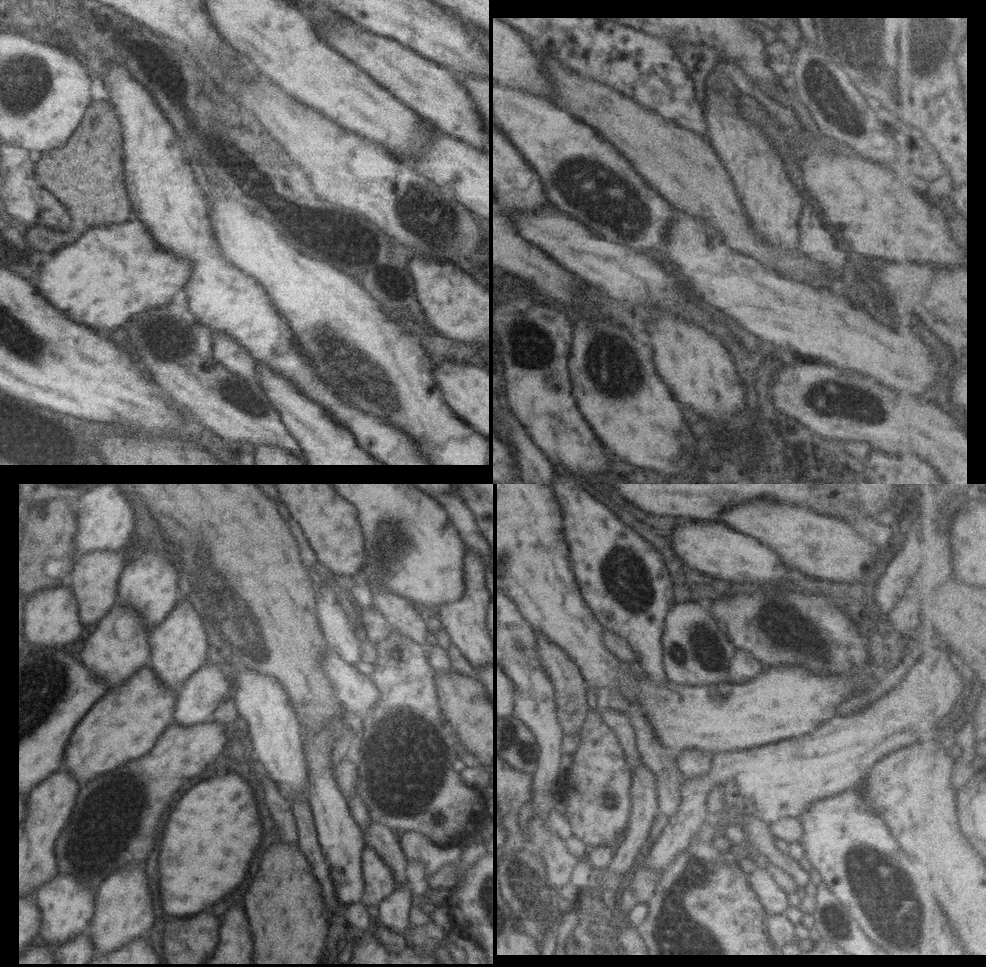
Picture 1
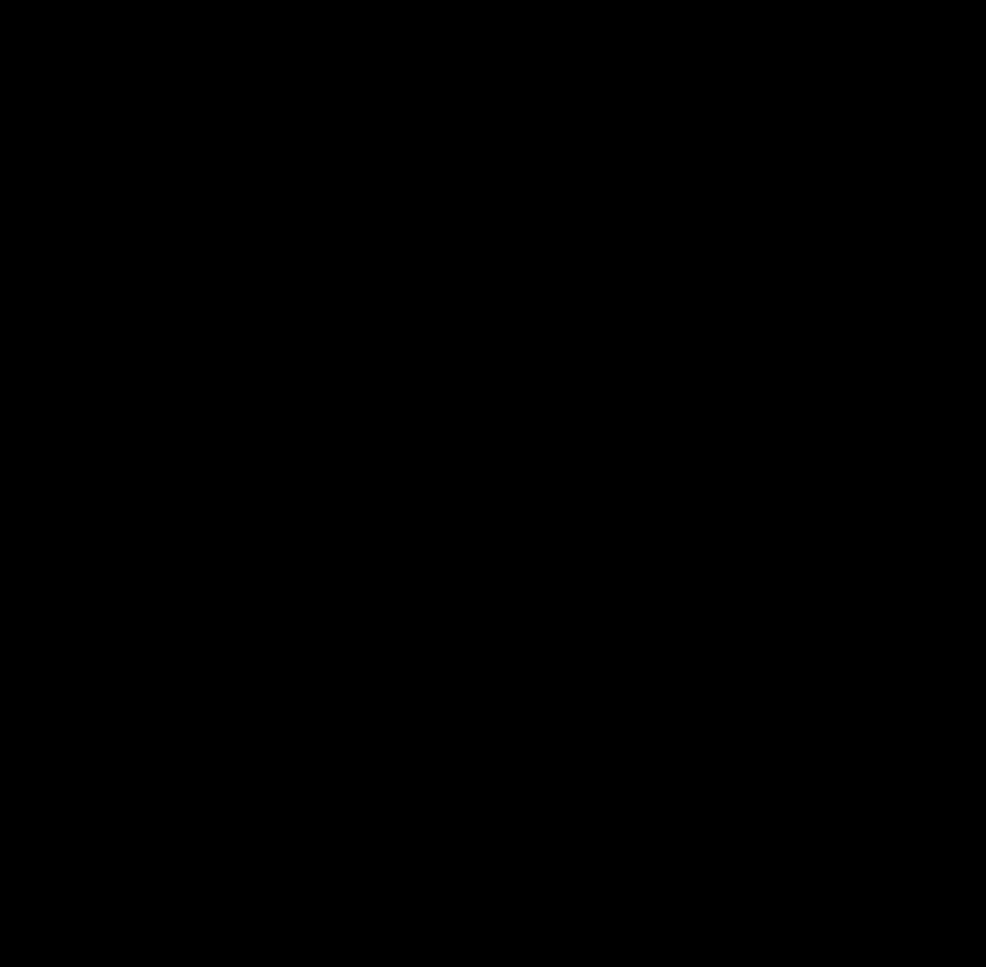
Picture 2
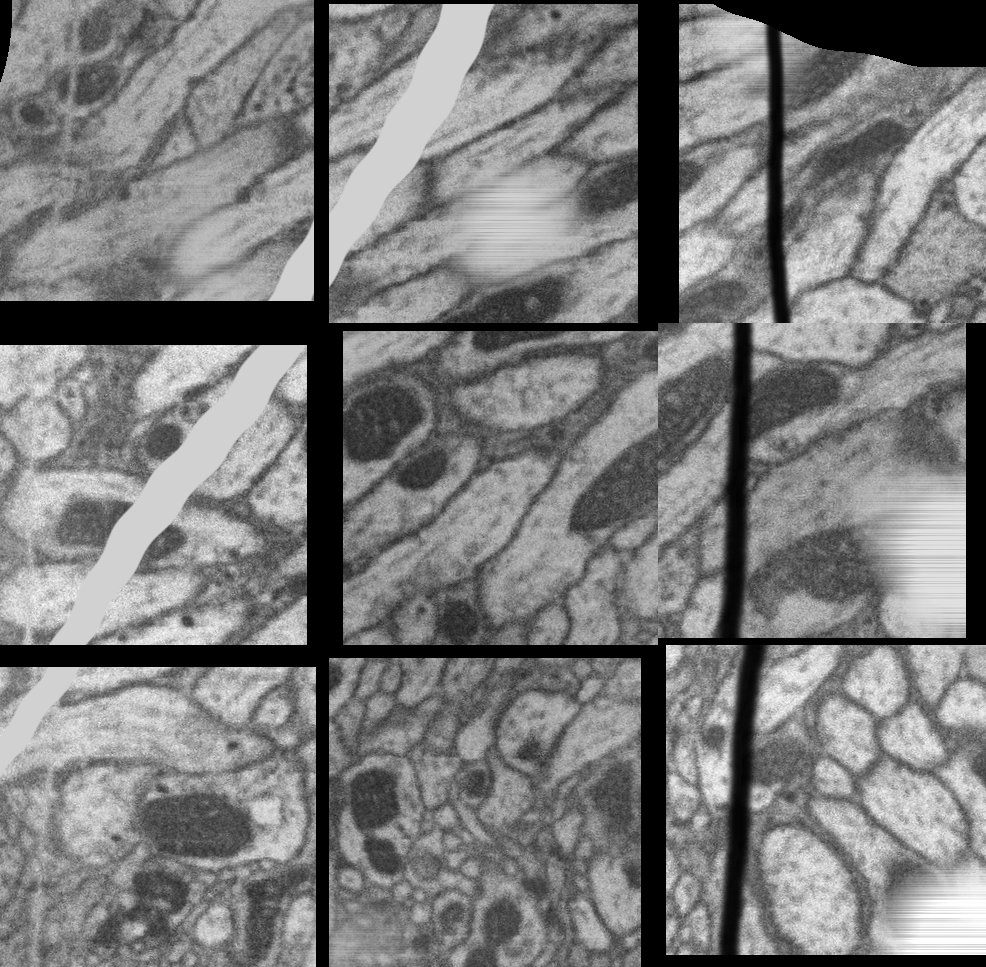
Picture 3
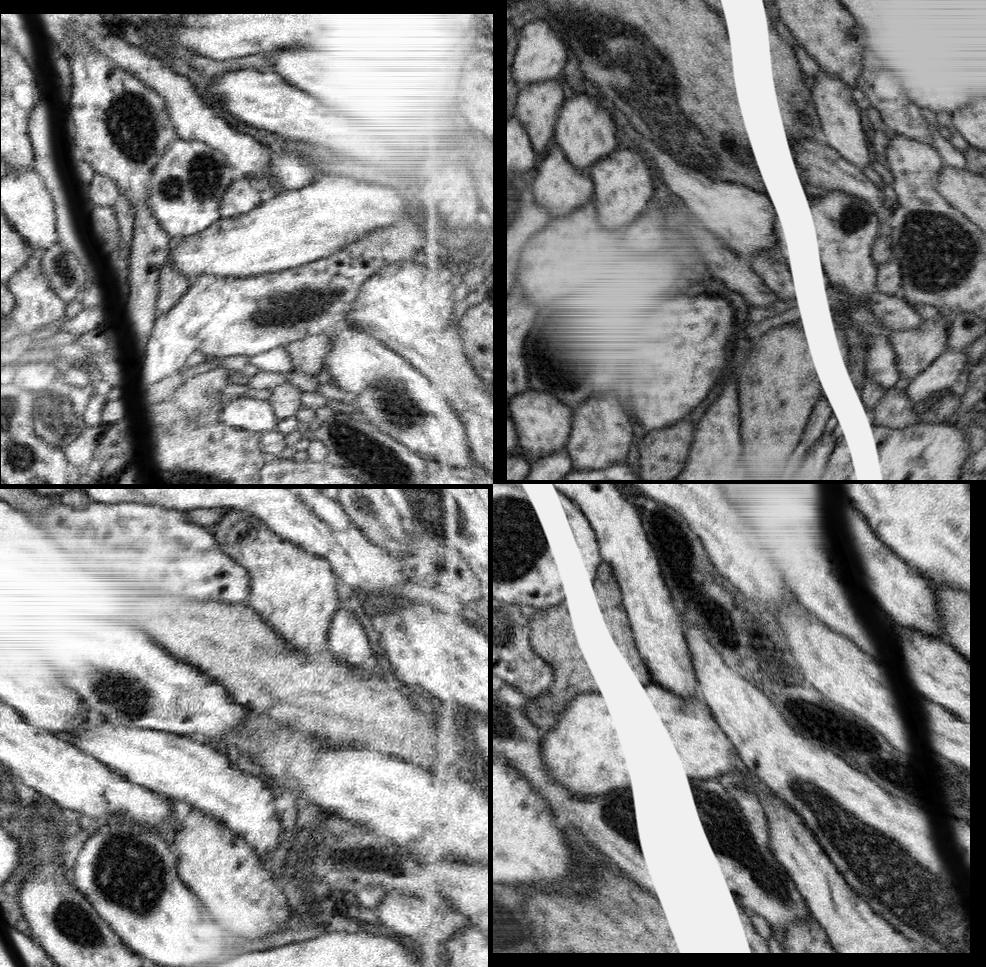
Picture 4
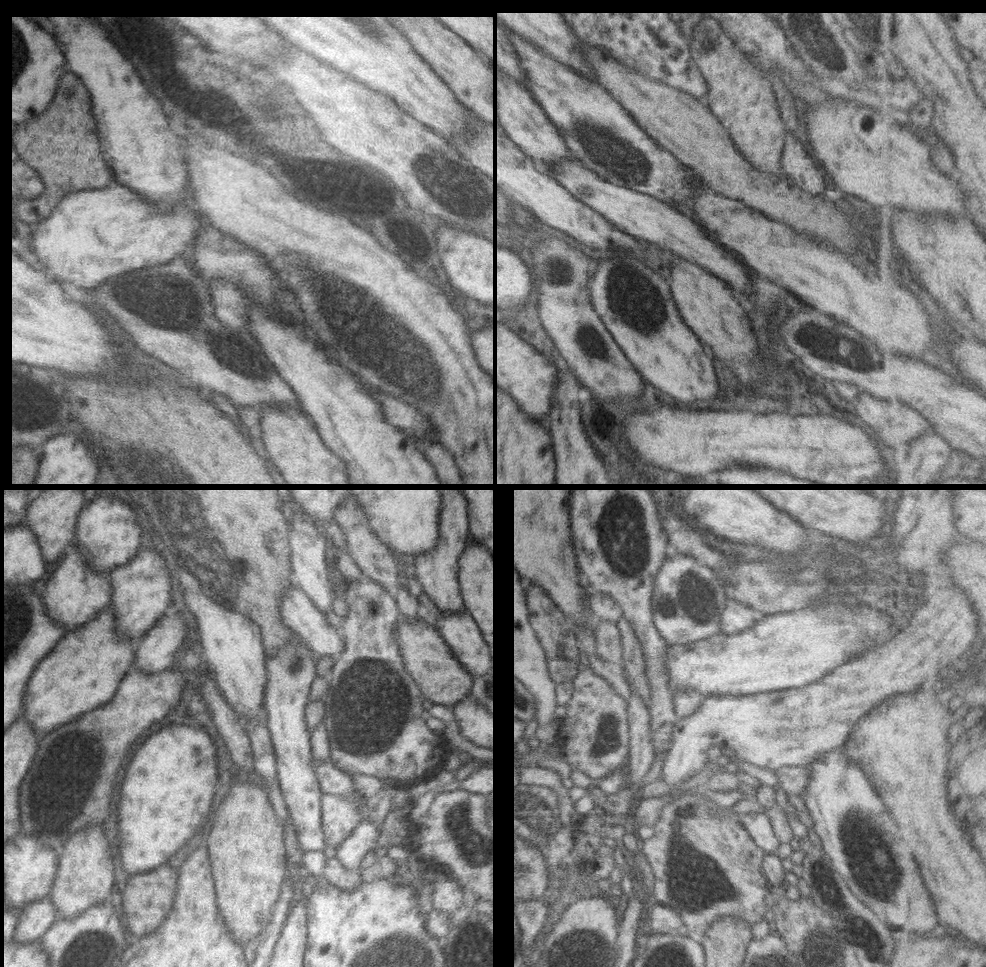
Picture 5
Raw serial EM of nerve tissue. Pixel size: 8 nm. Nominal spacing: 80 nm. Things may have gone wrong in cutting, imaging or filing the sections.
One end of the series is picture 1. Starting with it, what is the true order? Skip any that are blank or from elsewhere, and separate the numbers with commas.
1, 5, 4, 3

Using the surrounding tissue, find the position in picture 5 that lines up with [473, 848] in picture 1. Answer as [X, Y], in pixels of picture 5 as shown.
[437, 788]

